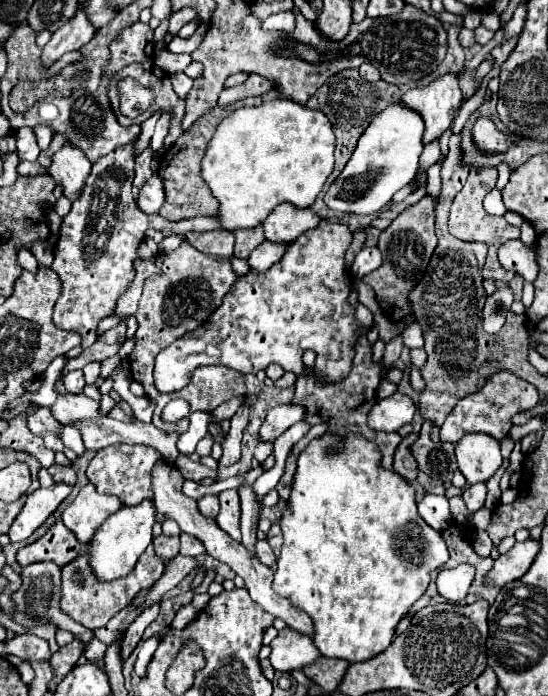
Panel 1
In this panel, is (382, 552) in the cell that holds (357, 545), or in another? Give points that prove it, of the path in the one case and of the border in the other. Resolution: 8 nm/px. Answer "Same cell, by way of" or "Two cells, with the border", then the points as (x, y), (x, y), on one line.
Same cell, by way of (370, 546)

